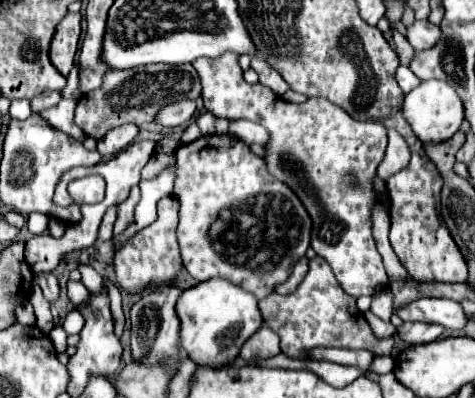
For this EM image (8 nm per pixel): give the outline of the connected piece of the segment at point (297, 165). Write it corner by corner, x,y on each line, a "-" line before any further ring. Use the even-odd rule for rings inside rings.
225,53
225,55
221,55
221,57
217,57
217,59
195,59
195,61
193,61
193,67
197,69
197,75
199,75
199,79
201,79
201,85
203,85
203,101
205,101
205,109
207,109
209,113
213,113
215,117
231,119
231,121
233,121
233,119
249,119
249,121
255,121
255,123
259,123
259,125
263,125
263,127
269,129
271,141
269,141
267,147
265,147
265,149
267,149
267,157
265,157
267,169
269,169
269,173
271,173
275,179
279,179
279,181
283,181
285,185
289,185
289,187
297,193
297,197
303,201
303,205
305,205
305,209
309,211
311,221
313,221
311,247
317,251
319,257
323,257
323,259
331,265
331,269
333,269
333,273
335,273
339,285
341,285
349,295
353,295
353,297
375,295
377,291
385,289
385,287
387,287
387,273
385,273
381,255
377,253
377,247
375,247
375,241
373,241
373,233
371,233
371,211
373,211
373,207
375,207
375,203
377,203
377,193
375,193
375,189
373,189
373,179
375,179
375,175
377,175
377,165
379,165
379,163
383,161
383,157
385,157
385,149
387,149
387,129
385,129
381,123
377,123
377,121
357,121
357,119
349,117
341,107
337,107
337,105
333,105
333,103
329,103
327,99
321,99
321,97
311,97
311,99
307,99
305,103
299,103
299,105
297,105
297,103
289,103
289,101
281,99
279,95
275,95
269,87
265,87
265,85
261,85
261,83
249,85
249,83
243,79
243,69
239,67
239,55
233,55
233,53
-
347,175
355,177
357,183
355,183
355,185
347,185
347,183
343,181

